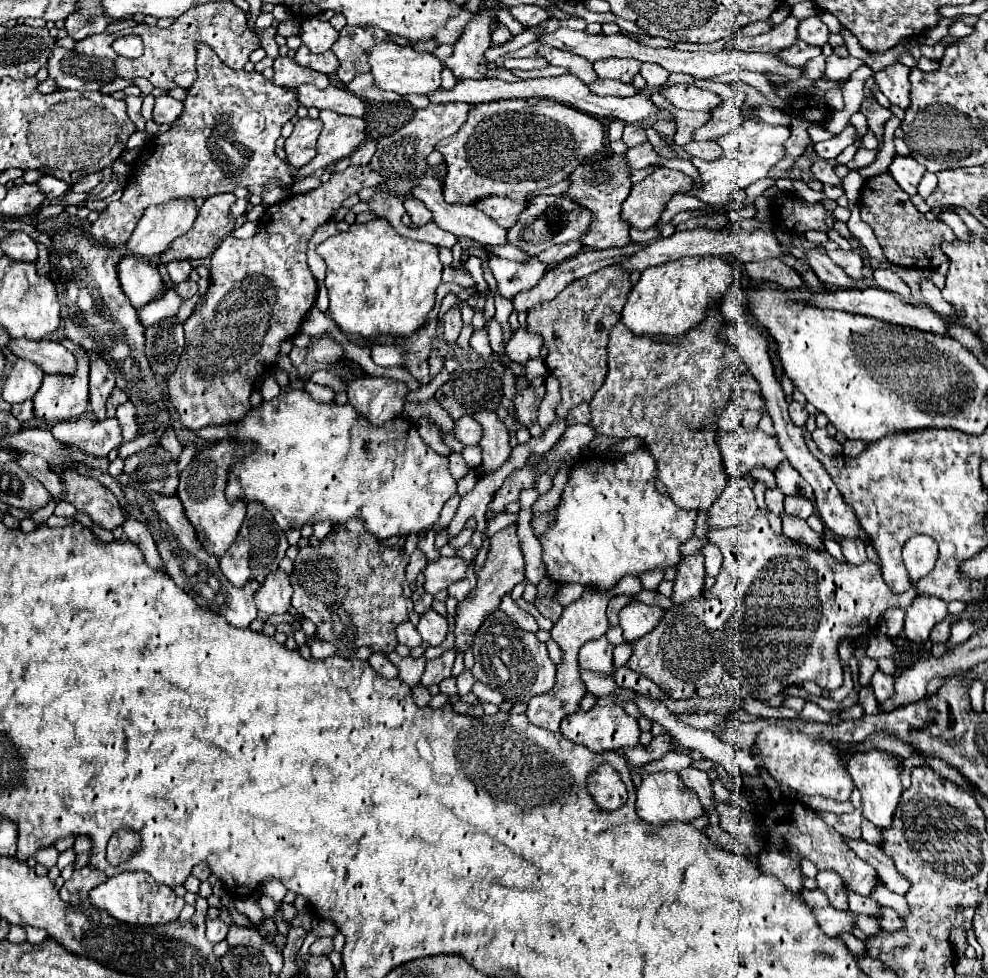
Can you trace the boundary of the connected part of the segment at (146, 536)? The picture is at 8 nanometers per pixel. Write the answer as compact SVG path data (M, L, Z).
M126 513L126 521L124 521L122 529L124 529L124 537L130 539L132 543L136 543L142 549L142 553L144 553L146 561L150 563L150 567L156 567L158 571L166 571L164 565L162 565L162 559L158 557L156 543L154 543L154 539L152 539L152 535L150 535L150 531L146 529L144 523L136 521L130 513Z

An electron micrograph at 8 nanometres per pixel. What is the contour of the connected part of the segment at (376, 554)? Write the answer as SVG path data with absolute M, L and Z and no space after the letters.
M346 521L346 525L338 525L336 529L338 535L334 541L324 539L320 547L304 547L294 559L294 569L290 573L290 583L294 587L292 605L316 625L316 635L320 639L334 643L342 651L362 645L372 647L376 653L394 651L398 644L394 629L404 623L412 611L412 599L406 597L402 589L408 555L402 549L386 547L368 533L362 533L362 521Z

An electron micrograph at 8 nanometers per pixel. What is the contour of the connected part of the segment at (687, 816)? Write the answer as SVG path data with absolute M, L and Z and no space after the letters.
M658 771L658 773L642 775L642 785L638 787L636 795L638 795L636 813L650 825L662 825L668 821L688 823L688 821L692 821L704 813L696 793L692 793L692 789L686 789L680 775L674 771Z

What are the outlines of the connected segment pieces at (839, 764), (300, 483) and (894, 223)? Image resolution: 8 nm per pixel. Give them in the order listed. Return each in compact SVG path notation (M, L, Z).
M766 727L756 735L754 741L754 761L764 763L766 773L782 783L788 785L792 791L800 795L820 795L834 801L846 801L854 787L850 775L846 775L846 763L830 745L822 741L814 741L798 731L786 731L780 727Z
M302 389L280 393L272 401L264 401L260 407L250 409L250 413L240 421L236 439L256 441L258 447L254 455L232 467L226 495L230 501L246 499L246 503L258 501L266 505L284 531L320 521L332 521L332 525L338 525L358 515L358 519L364 521L366 531L376 539L384 541L394 535L406 537L432 527L438 521L444 503L456 491L456 481L448 471L448 457L432 451L420 439L412 421L398 417L376 427L358 417L352 405L318 403Z
M888 173L870 177L864 183L860 197L860 215L874 229L876 239L888 261L902 267L924 267L920 271L936 269L942 261L946 261L944 253L940 251L940 243L956 239L946 223L928 221L922 213L918 213L910 201L910 196L898 189Z

